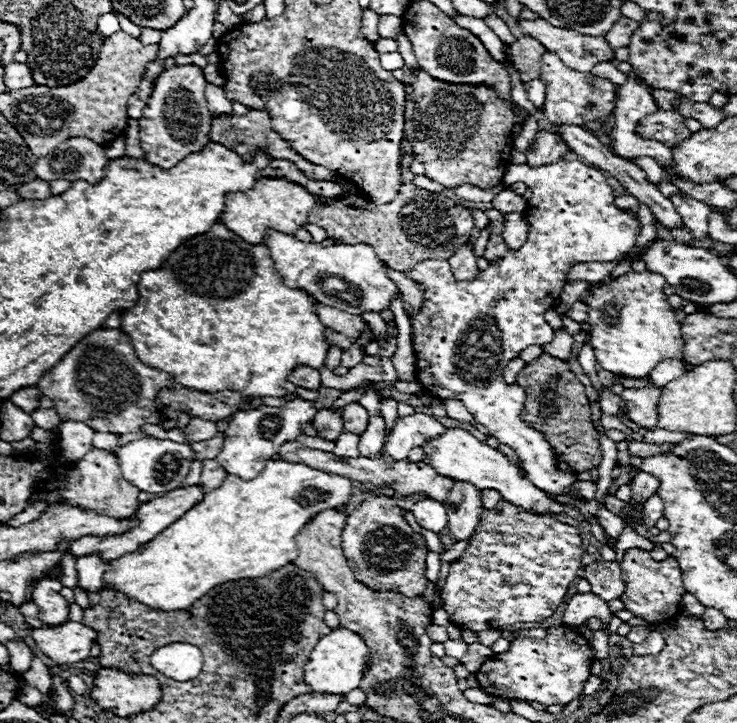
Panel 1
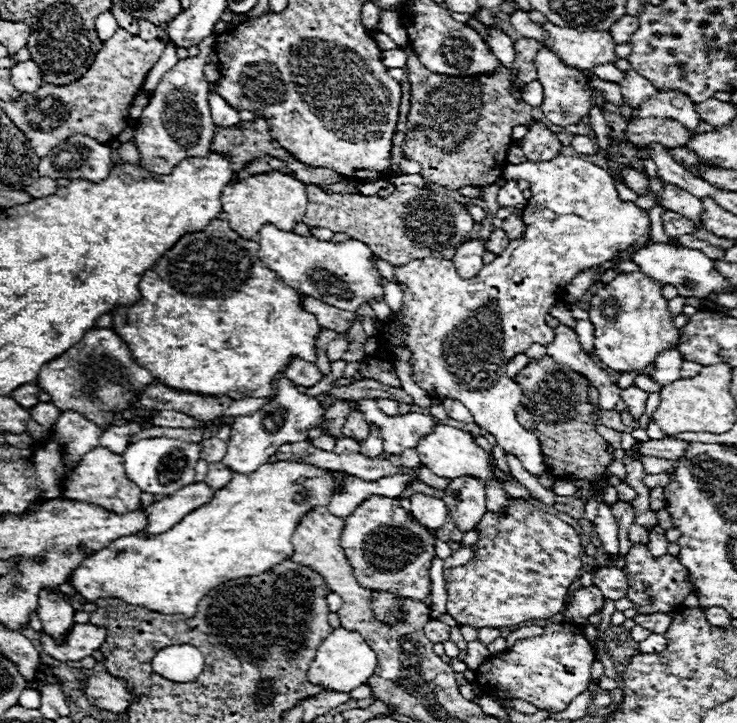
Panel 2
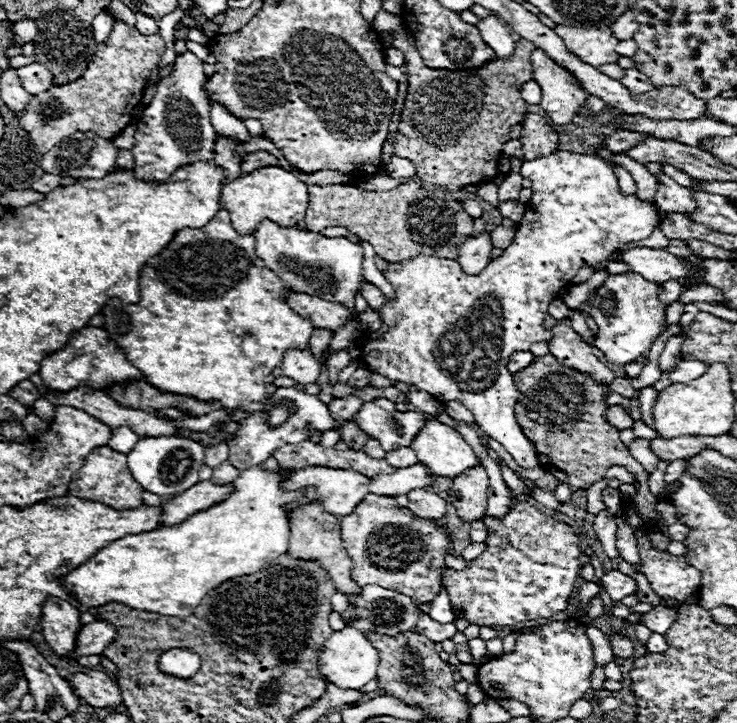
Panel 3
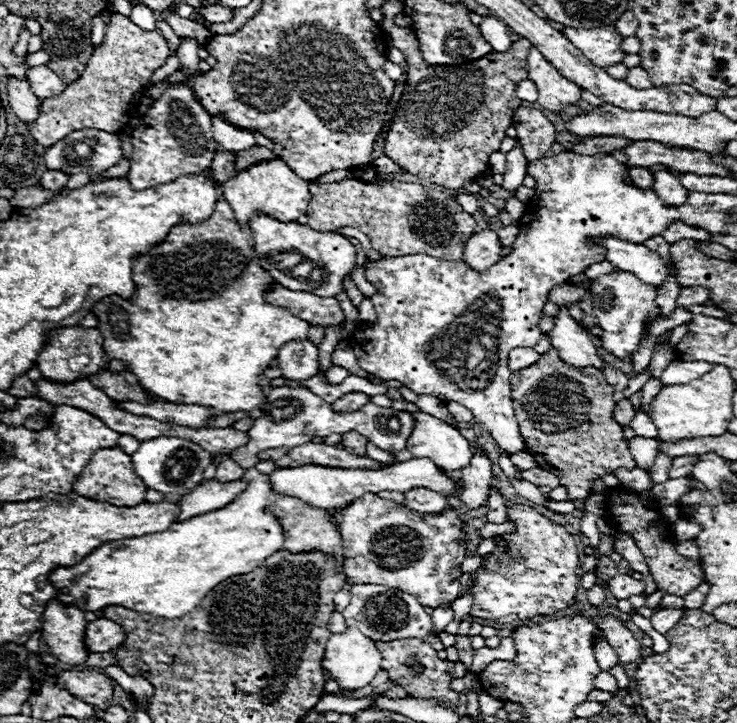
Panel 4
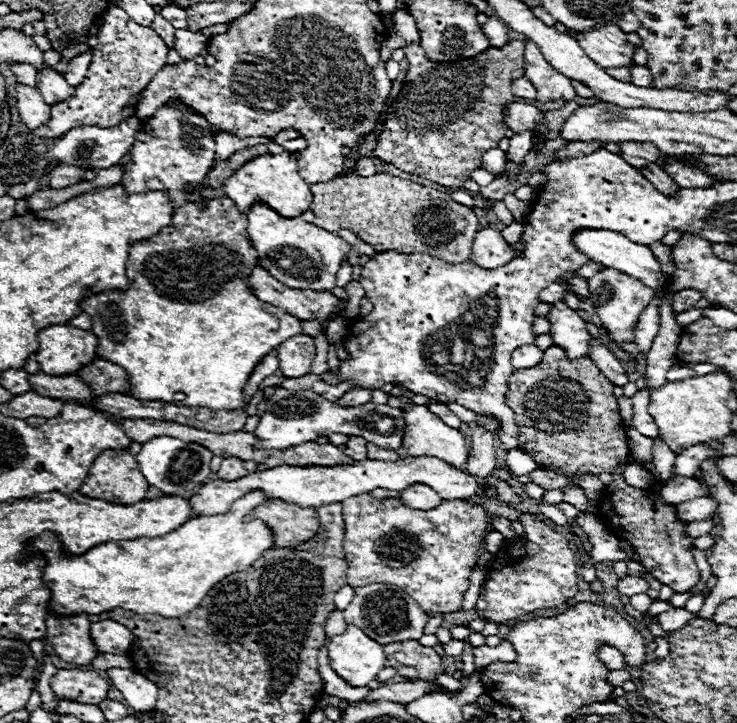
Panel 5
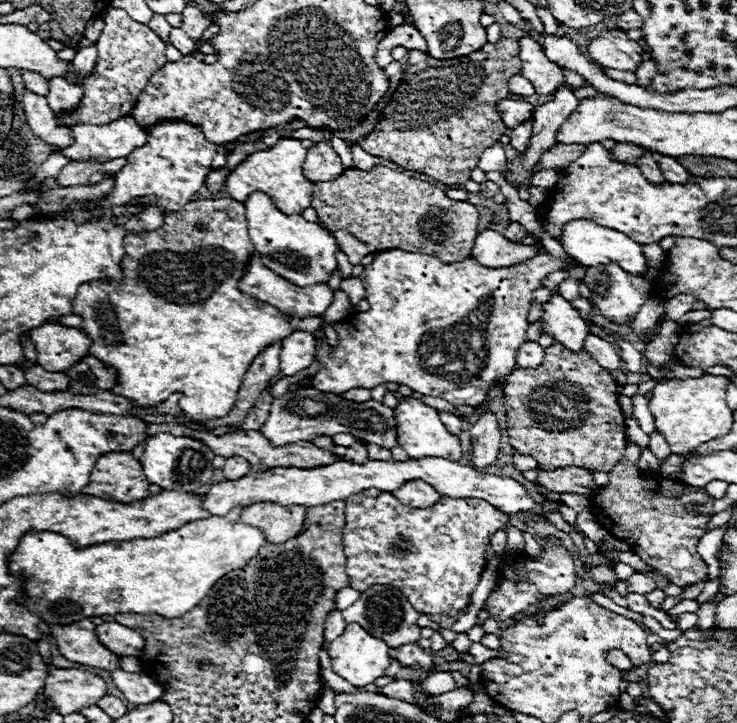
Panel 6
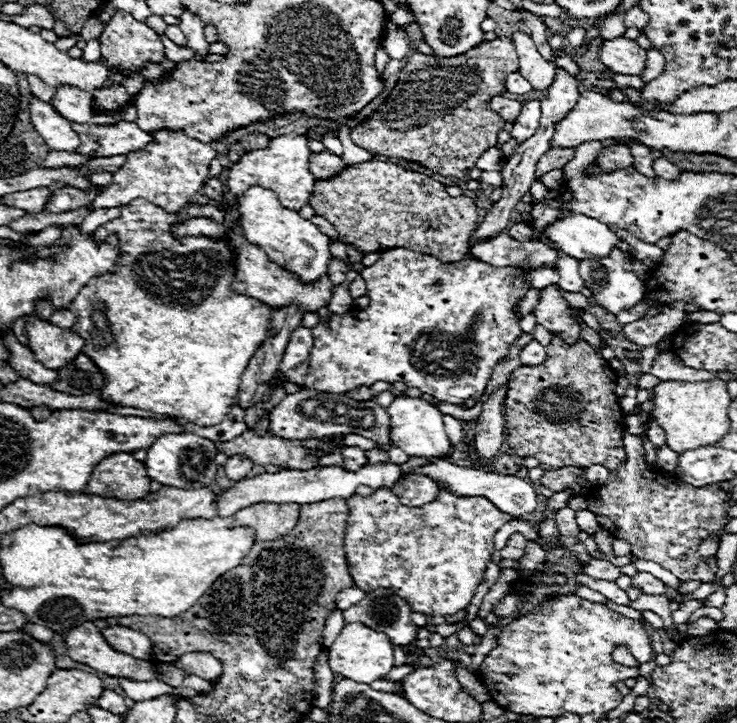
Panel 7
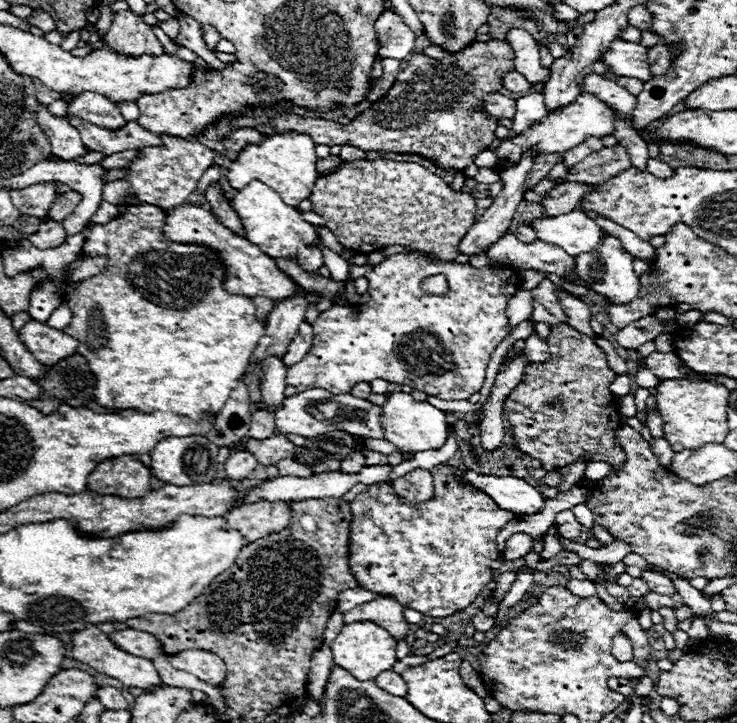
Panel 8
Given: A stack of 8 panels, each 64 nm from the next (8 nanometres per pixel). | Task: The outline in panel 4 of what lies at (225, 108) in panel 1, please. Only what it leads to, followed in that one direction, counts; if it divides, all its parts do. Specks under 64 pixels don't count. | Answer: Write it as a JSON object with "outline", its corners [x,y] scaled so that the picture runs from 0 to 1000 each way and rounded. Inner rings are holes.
{"outline":[[[290,160],[288,174],[293,183],[293,196],[304,207],[334,207],[347,199],[347,194],[339,183],[307,169],[301,160]]]}

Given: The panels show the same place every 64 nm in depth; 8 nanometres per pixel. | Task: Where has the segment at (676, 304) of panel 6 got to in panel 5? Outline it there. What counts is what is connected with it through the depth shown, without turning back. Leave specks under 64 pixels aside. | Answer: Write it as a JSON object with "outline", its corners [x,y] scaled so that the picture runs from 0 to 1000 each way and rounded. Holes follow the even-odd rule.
{"outline":[[[936,398],[923,401],[923,404],[917,404],[917,409],[915,409],[912,429],[915,429],[915,434],[928,432],[928,429],[936,429],[936,426],[944,423],[947,415],[953,415],[953,407],[950,407],[947,401],[936,401]]]}

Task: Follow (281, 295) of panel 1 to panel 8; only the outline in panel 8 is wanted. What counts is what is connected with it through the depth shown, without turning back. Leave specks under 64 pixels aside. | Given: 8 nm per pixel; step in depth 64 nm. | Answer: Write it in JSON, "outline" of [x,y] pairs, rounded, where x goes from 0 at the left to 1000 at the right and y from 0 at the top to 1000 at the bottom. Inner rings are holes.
{"outline":[[[182,279],[176,288],[168,290],[166,299],[157,299],[155,304],[149,304],[147,310],[130,310],[125,315],[117,318],[117,335],[114,335],[114,349],[117,351],[136,351],[136,354],[147,354],[149,357],[149,368],[136,376],[128,385],[114,387],[103,401],[98,401],[87,418],[90,423],[98,429],[98,445],[92,454],[87,454],[87,459],[92,459],[95,465],[100,465],[103,470],[109,470],[109,481],[103,481],[103,490],[111,490],[125,515],[133,523],[133,534],[128,542],[128,556],[133,556],[141,564],[182,564],[190,570],[236,570],[242,575],[252,575],[263,584],[274,581],[274,573],[299,573],[299,567],[304,564],[307,553],[312,550],[315,539],[320,537],[326,520],[334,515],[336,498],[345,487],[345,481],[350,479],[350,470],[358,465],[358,445],[347,440],[347,423],[345,415],[336,409],[318,409],[312,404],[307,404],[301,398],[307,382],[304,382],[304,365],[299,360],[299,354],[280,340],[269,340],[269,337],[242,337],[242,335],[231,335],[223,326],[223,310],[225,310],[225,293],[217,290],[214,285],[204,285],[198,279]]]}

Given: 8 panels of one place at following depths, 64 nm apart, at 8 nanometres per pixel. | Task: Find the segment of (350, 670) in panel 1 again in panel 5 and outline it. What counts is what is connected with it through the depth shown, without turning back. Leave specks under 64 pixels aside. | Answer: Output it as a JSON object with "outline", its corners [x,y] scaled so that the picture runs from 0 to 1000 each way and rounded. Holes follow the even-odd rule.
{"outline":[[[472,866],[467,877],[448,882],[442,896],[450,927],[480,952],[507,941],[524,916],[518,893],[483,866]]]}

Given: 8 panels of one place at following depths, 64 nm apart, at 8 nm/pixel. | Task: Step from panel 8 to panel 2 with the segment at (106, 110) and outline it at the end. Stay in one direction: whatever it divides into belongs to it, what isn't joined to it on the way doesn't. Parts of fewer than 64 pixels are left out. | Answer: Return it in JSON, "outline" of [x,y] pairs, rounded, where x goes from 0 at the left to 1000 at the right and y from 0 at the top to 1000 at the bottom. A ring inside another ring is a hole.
{"outline":[[[43,83],[24,86],[14,94],[14,113],[24,127],[46,127],[52,119],[57,119],[54,94]]]}

